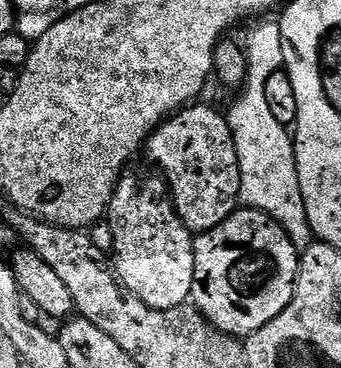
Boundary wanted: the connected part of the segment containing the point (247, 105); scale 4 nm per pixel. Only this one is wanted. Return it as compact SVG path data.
M274 18L255 23L258 25L250 32L250 69L240 92L242 97L231 106L230 112L228 111L236 158L240 166L238 198L245 207L255 208L256 211L273 218L282 227L284 234L288 234L288 238L292 238L294 245L301 250L315 243L316 237L308 222L308 210L304 206L300 190L300 178L294 157L294 137L287 125L276 122L272 109L268 107L268 97L264 94L268 78L272 78L272 74L283 71L284 68L282 25L277 19L270 19Z

